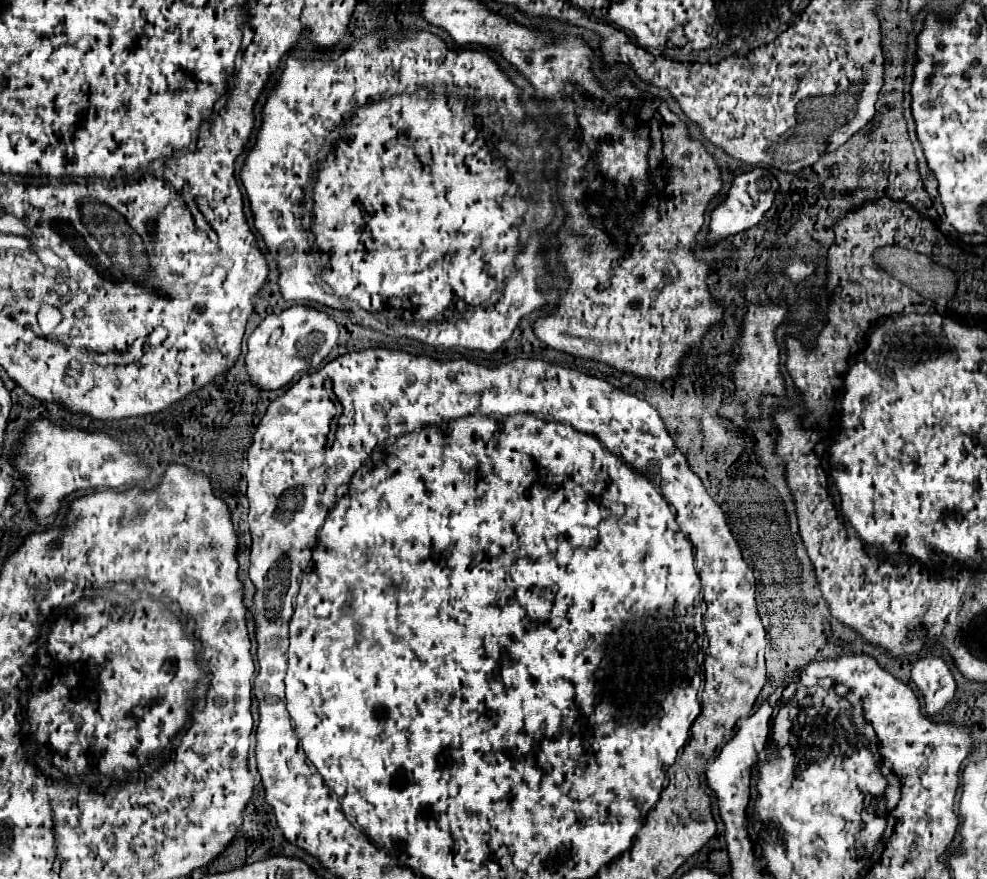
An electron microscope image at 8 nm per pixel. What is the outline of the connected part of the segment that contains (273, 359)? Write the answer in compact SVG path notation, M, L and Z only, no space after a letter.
M291 307L279 315L269 315L249 337L245 369L251 385L261 391L277 391L291 383L299 373L313 373L337 343L337 323L321 311L309 307Z

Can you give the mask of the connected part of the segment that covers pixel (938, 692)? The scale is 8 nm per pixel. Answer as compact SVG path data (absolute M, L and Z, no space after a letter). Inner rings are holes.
M933 651L913 663L911 679L923 693L925 709L929 715L939 713L955 695L955 679L945 659Z

